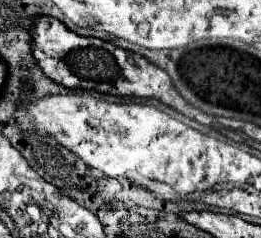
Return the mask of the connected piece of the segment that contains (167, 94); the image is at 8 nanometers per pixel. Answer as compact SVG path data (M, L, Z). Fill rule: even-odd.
M38 17L38 21L34 21L32 55L38 61L38 67L42 67L44 73L48 73L48 77L52 81L56 81L68 89L82 87L82 89L102 91L102 93L114 93L116 91L116 95L154 97L158 101L166 103L168 107L176 109L178 113L182 113L190 119L196 119L198 123L214 125L220 121L218 117L210 117L210 115L202 113L200 109L196 109L196 115L194 115L194 105L190 105L182 95L178 95L168 73L162 71L160 67L152 65L142 55L124 51L124 49L120 49L108 41L76 35L70 29L66 29L66 25L62 21L58 21L56 17Z

